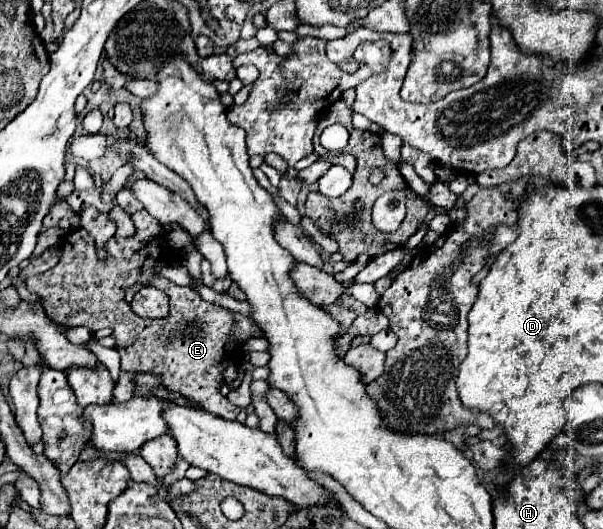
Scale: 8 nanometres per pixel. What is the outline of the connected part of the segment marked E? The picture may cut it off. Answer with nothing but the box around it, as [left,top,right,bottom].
[27,210,241,416]

